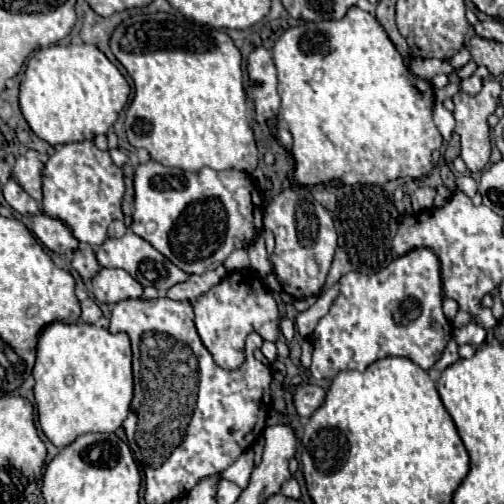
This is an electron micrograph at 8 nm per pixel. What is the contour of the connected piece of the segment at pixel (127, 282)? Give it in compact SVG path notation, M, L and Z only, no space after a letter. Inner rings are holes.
M100 268L100 272L92 278L92 292L98 302L114 306L122 300L142 298L144 288L120 268Z

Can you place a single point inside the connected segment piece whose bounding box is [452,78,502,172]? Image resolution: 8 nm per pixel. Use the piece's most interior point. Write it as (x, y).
(471, 112)

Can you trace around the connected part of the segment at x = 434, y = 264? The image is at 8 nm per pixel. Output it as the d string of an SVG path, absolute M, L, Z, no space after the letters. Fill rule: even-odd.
M416 248L394 262L390 262L384 270L376 274L360 274L348 272L340 278L340 294L332 302L328 314L320 318L314 334L312 334L312 366L310 372L316 380L332 380L340 370L366 370L368 364L386 358L386 356L402 356L416 362L420 368L428 370L442 356L446 342L452 338L452 324L446 320L442 312L442 282L440 282L440 264L434 252L428 248Z

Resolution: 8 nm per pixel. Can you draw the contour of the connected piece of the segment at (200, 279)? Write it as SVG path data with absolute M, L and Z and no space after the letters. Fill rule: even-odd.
M220 265L216 270L206 272L206 274L200 274L200 276L192 274L186 282L176 284L174 288L170 288L166 292L166 296L172 298L172 300L180 300L180 302L184 302L184 300L196 300L200 294L204 294L212 286L216 286L226 274L223 265Z

